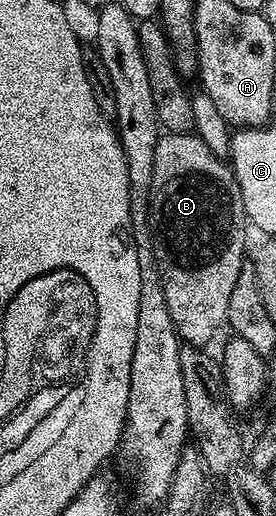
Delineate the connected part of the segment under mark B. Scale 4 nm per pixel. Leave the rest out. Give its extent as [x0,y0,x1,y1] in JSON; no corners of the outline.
[149,132,247,347]

